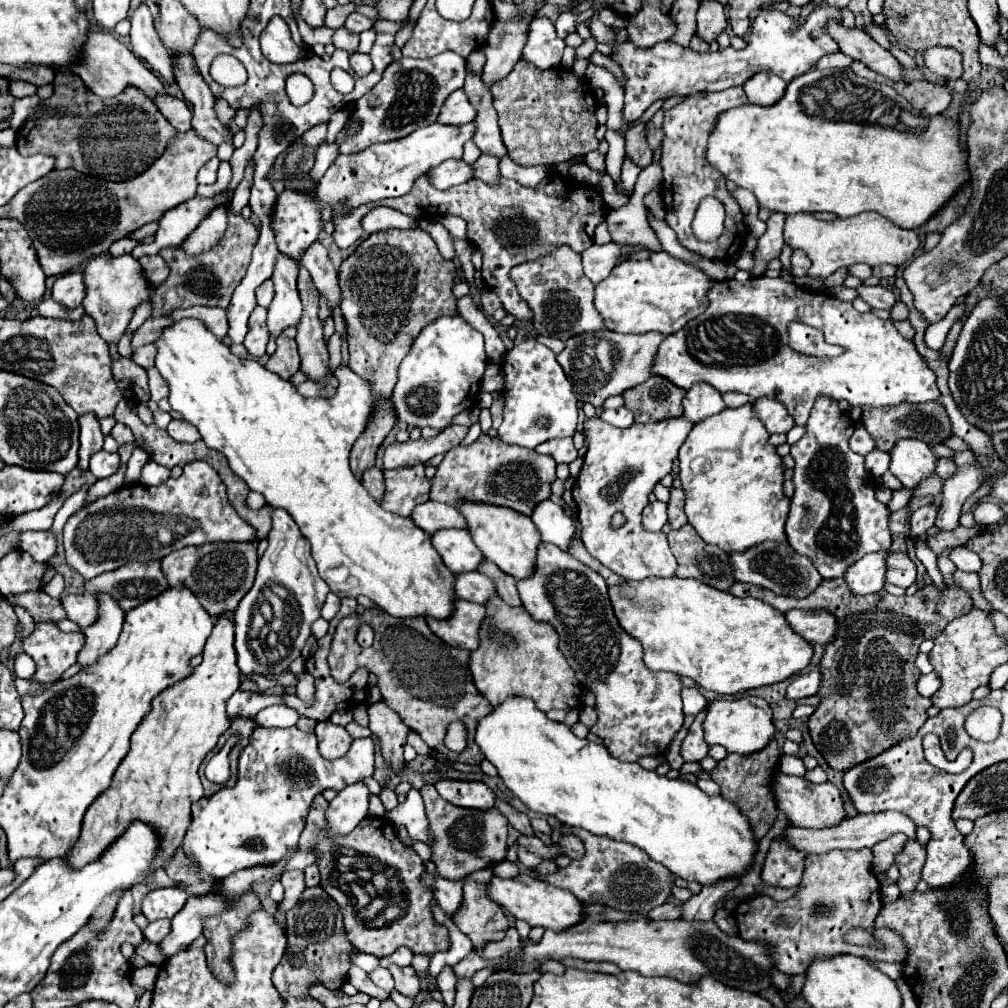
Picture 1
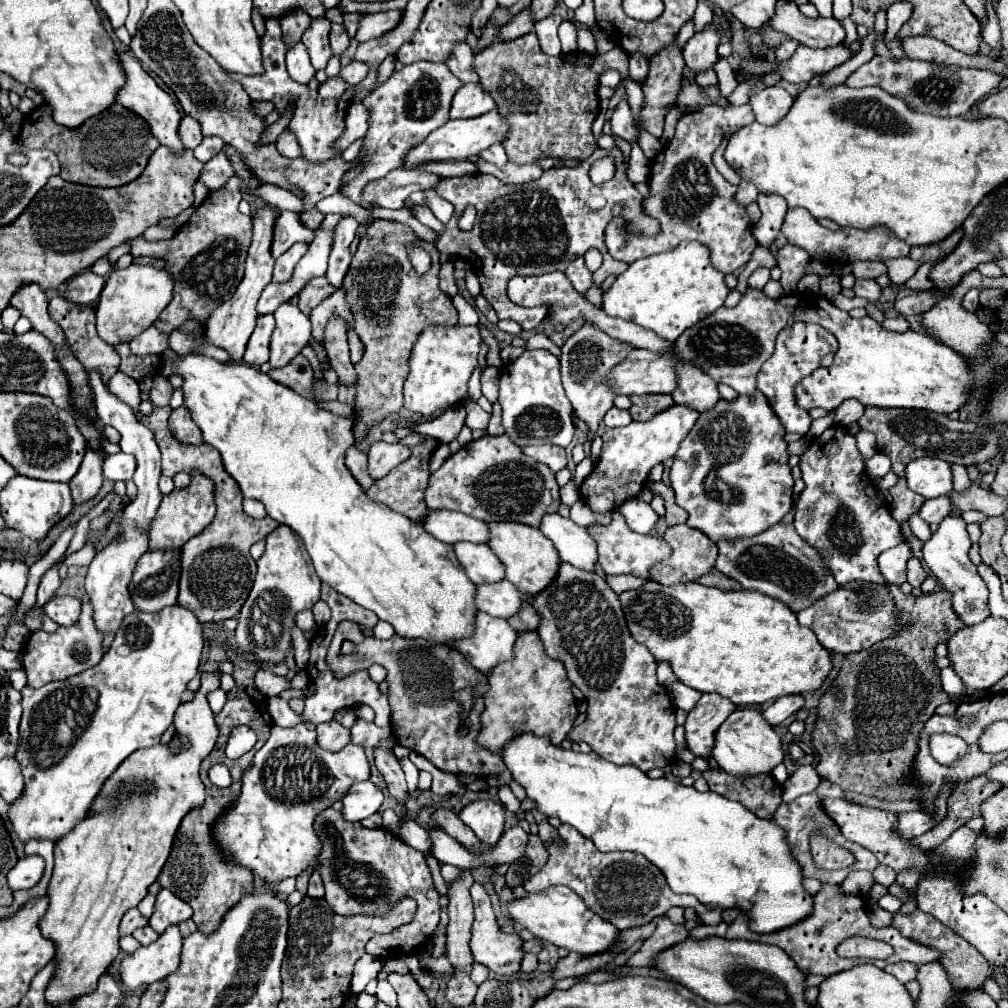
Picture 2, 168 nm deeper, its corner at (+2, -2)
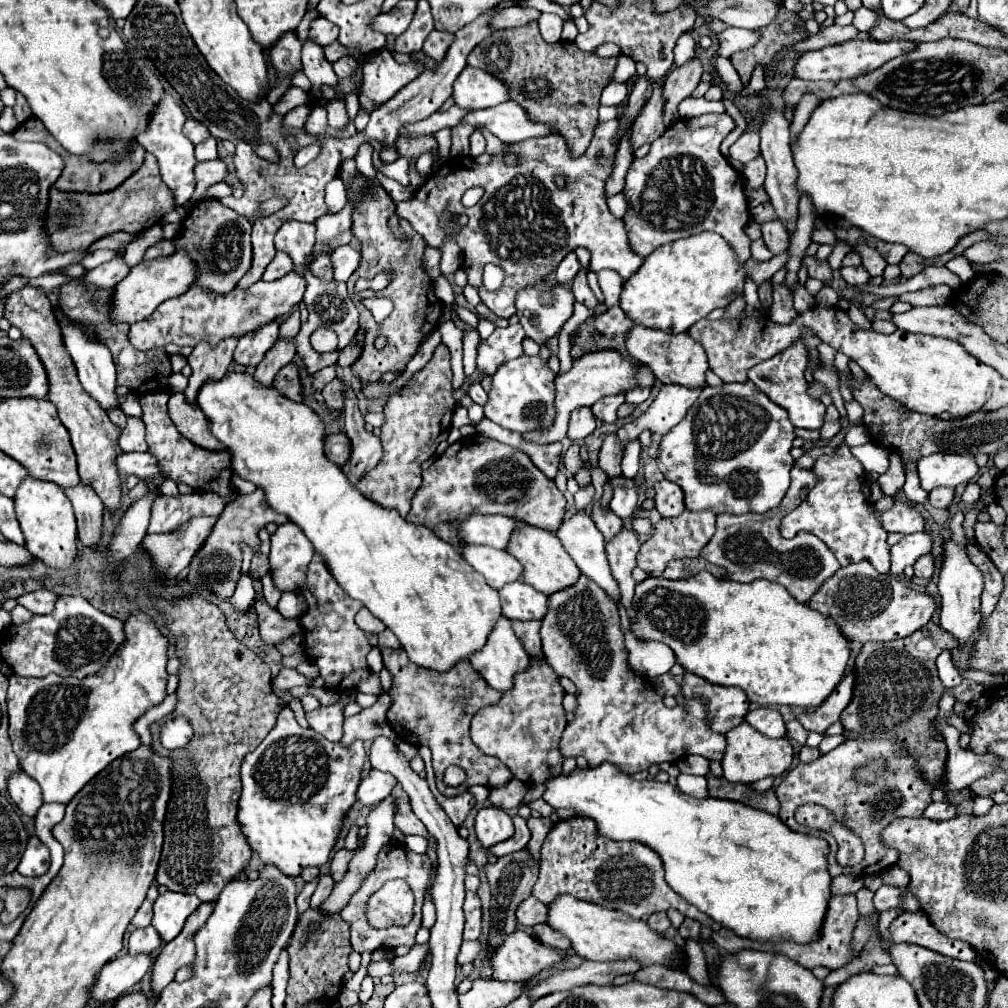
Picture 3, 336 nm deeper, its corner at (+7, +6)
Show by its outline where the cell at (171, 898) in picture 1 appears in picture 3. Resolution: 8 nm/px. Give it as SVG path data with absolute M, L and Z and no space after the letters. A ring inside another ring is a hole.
M165 892L155 900L155 916L153 916L153 928L159 932L163 940L173 940L191 916L195 908L201 904L197 896L191 894L179 894L179 892Z

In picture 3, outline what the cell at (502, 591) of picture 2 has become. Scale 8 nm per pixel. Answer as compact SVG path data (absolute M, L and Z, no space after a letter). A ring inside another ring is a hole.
M511 582L499 590L503 616L509 620L543 620L547 614L547 596L525 582Z

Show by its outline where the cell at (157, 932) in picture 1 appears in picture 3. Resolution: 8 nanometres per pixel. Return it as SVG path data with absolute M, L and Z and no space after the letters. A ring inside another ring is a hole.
M153 926L137 928L135 932L131 932L131 938L129 938L129 952L131 954L139 954L139 952L155 954L161 950L161 946L163 946L163 940L157 936L157 930Z

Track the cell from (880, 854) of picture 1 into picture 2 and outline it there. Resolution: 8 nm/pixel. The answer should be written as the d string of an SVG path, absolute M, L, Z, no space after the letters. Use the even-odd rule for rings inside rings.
M878 864L878 868L872 872L874 874L874 880L884 884L884 886L890 886L894 880L896 880L896 872L892 872L888 866L884 864Z

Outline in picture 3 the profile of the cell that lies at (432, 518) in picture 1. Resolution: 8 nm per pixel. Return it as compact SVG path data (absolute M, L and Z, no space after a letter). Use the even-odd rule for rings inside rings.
M471 514L465 520L459 520L461 538L467 544L485 544L499 550L507 550L509 538L515 532L515 528L517 522L509 516Z

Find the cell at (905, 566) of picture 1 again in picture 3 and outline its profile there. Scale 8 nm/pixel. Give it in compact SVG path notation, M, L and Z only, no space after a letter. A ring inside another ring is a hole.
M931 554L927 556L921 556L919 562L915 562L915 576L917 578L925 578L925 580L931 580L933 576L933 570L935 570L935 558Z

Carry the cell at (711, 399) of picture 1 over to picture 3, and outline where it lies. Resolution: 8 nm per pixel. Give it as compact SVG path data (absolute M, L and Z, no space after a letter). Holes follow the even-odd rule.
M633 326L633 330L627 336L627 350L639 362L649 364L655 378L663 384L681 384L687 388L705 386L705 370L709 368L707 354L703 352L703 346L689 334L667 334L653 328Z

